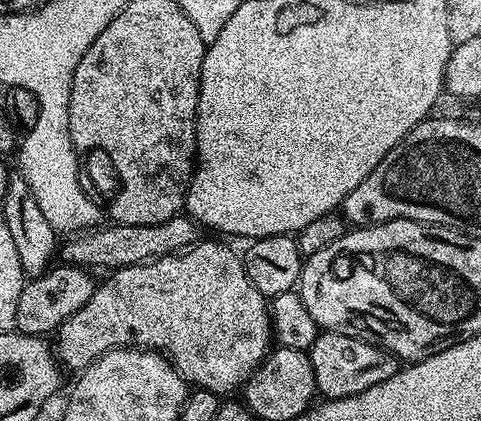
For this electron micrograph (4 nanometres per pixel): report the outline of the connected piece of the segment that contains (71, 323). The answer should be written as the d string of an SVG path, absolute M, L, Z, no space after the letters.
M197 241L196 245L178 254L111 271L108 279L97 285L94 296L55 331L54 346L63 365L79 372L111 350L143 348L163 354L193 387L221 396L235 386L236 389L243 387L274 346L270 302L254 288L239 253L235 254L220 242L204 241Z

